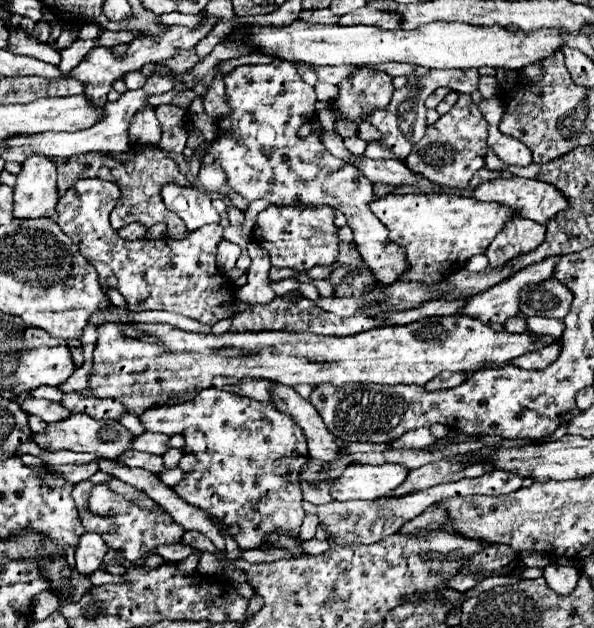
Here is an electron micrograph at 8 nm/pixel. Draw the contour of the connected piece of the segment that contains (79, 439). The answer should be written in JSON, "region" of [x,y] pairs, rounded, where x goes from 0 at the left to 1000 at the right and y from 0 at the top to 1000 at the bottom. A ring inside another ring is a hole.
{"region":[[[120,659],[113,669],[79,675],[76,691],[56,691],[59,704],[72,717],[123,717],[123,720],[153,720],[167,729],[197,732],[207,720],[221,717],[224,691],[210,685],[197,669],[160,669],[150,659]]]}

